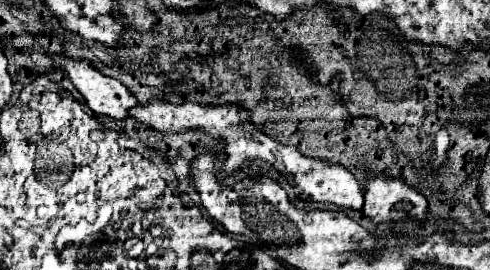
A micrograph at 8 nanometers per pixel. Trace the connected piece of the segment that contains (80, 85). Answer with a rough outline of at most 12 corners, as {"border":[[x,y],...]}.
{"border":[[64,54],[64,70],[92,112],[126,118],[138,104],[122,82]]}

